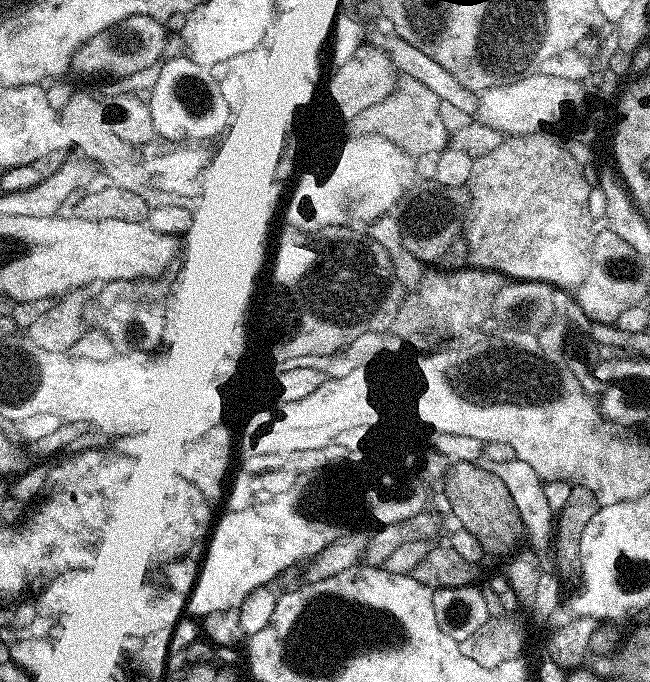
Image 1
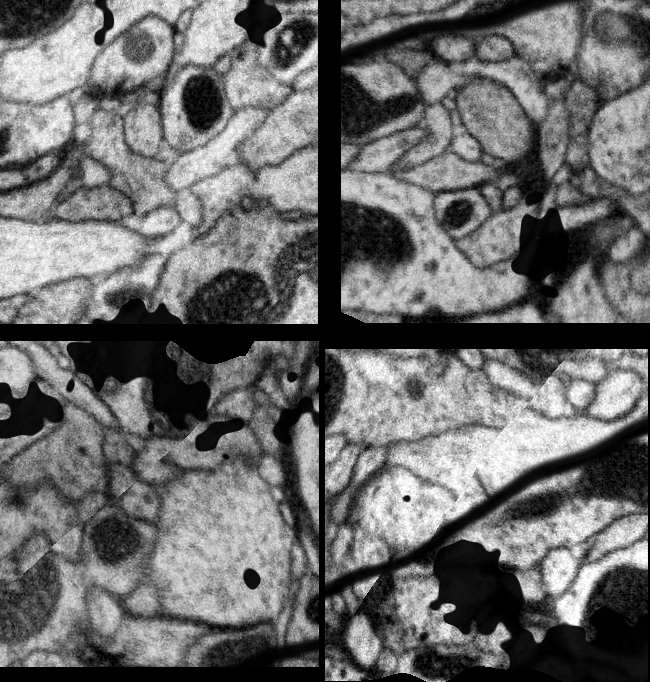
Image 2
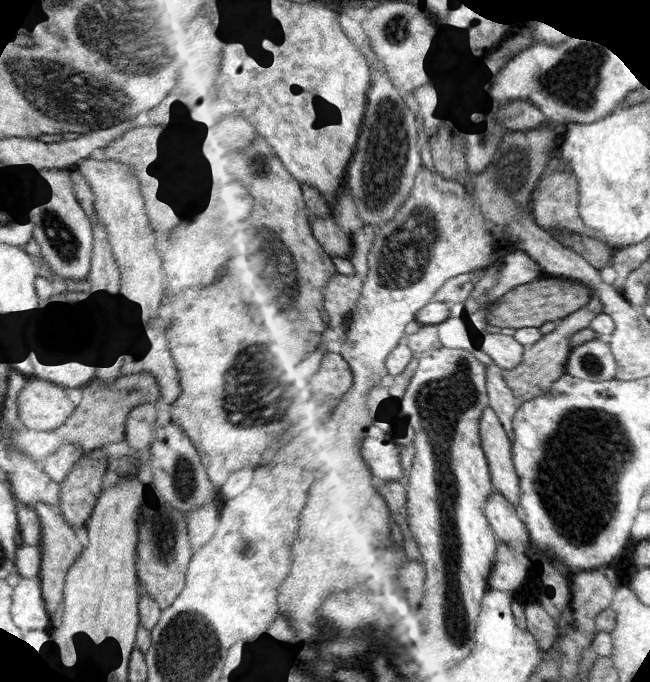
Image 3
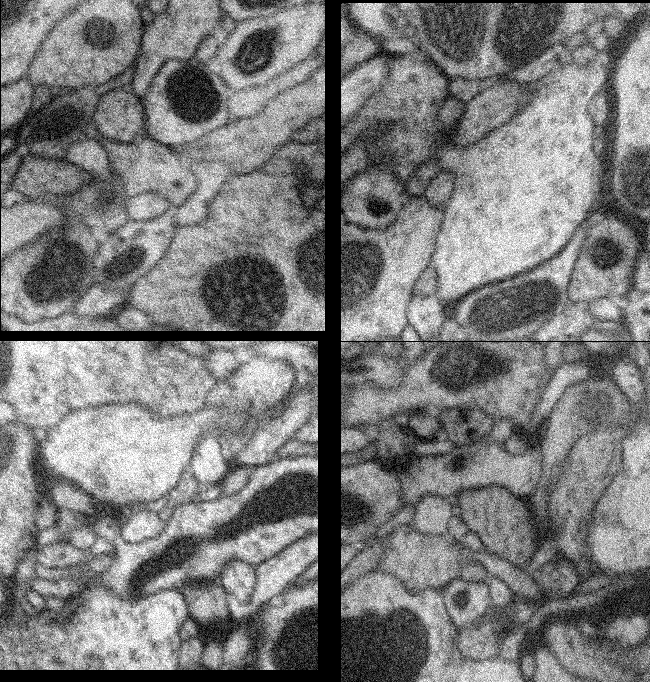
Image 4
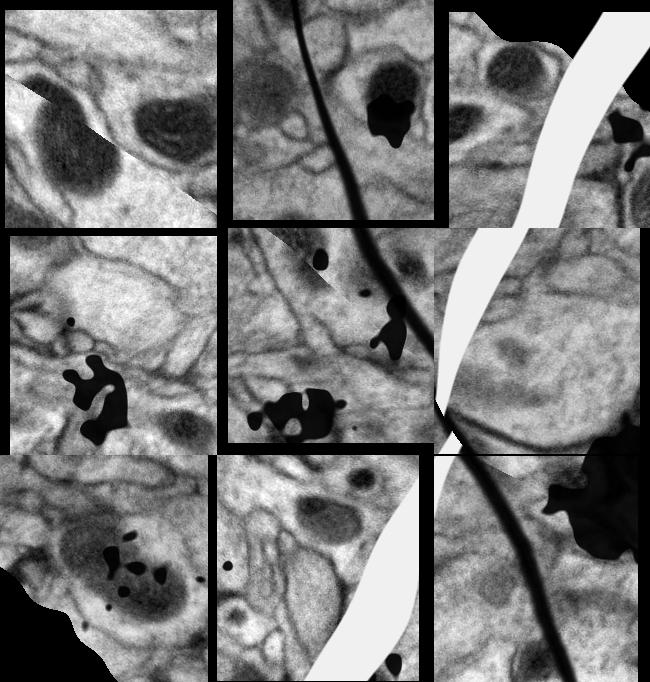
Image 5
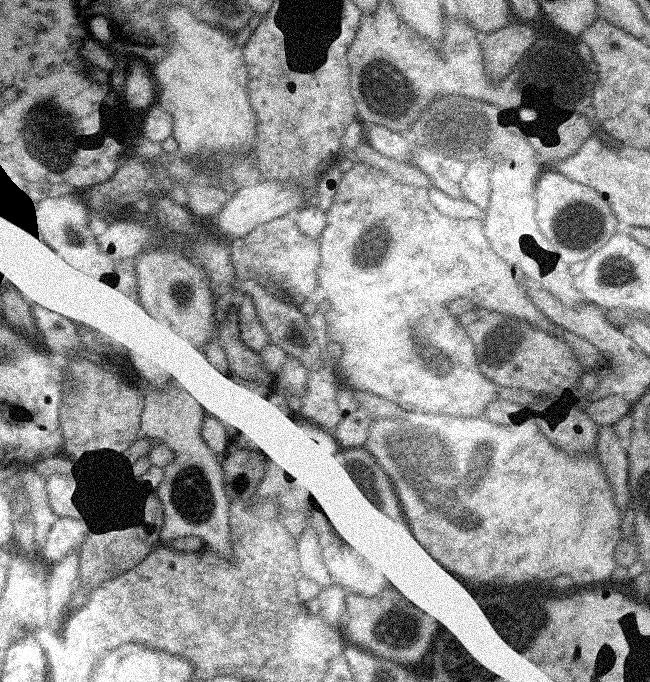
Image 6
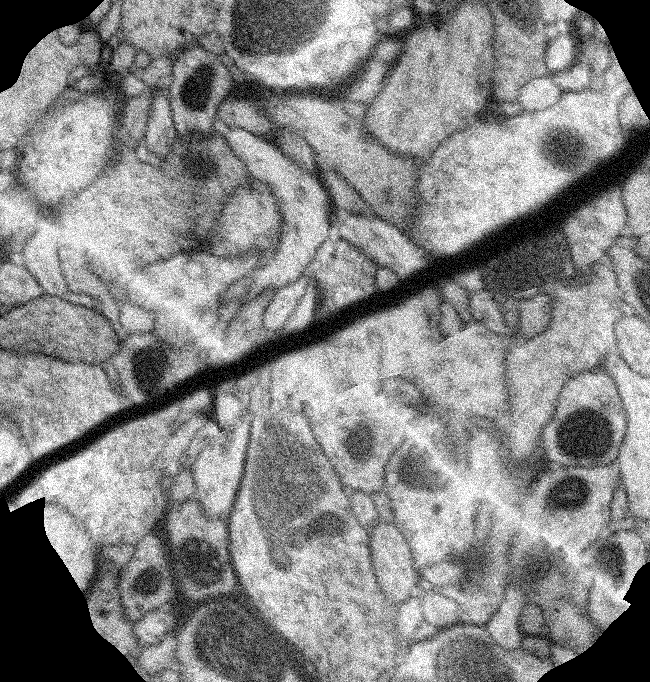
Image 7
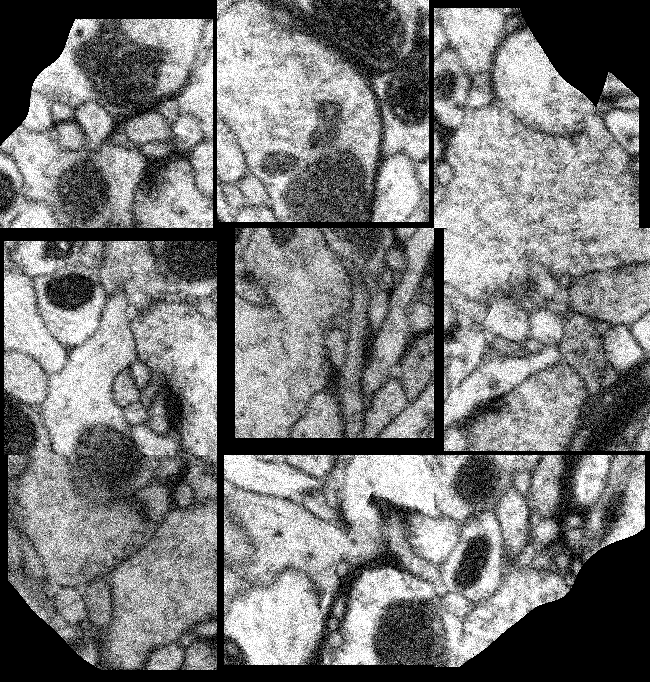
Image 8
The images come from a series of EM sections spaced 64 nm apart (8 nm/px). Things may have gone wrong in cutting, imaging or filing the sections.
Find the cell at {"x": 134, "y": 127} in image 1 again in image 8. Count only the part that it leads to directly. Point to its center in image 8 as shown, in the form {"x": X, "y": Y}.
{"x": 21, "y": 377}

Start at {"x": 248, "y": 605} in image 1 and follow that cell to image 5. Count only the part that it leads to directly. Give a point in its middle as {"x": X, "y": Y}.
{"x": 117, "y": 446}

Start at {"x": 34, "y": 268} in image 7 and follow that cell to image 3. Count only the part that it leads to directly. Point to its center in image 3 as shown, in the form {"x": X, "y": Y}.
{"x": 592, "y": 361}

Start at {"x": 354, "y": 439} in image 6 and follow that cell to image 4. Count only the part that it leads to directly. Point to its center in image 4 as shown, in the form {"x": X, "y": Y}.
{"x": 426, "y": 314}

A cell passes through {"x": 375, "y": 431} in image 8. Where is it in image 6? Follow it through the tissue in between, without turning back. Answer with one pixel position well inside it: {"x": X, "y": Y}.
{"x": 254, "y": 334}

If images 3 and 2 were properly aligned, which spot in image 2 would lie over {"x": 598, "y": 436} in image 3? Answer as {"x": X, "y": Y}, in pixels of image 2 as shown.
{"x": 388, "y": 251}

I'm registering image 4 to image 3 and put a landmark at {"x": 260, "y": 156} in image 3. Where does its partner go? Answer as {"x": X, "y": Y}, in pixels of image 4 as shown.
{"x": 435, "y": 215}

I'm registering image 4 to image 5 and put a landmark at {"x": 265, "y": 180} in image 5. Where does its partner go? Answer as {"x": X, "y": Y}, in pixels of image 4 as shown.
{"x": 164, "y": 270}

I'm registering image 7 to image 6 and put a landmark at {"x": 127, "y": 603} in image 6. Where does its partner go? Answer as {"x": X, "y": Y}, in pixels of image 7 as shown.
{"x": 38, "y": 378}

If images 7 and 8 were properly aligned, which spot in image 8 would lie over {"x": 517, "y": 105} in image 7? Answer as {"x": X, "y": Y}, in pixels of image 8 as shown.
{"x": 191, "y": 641}

